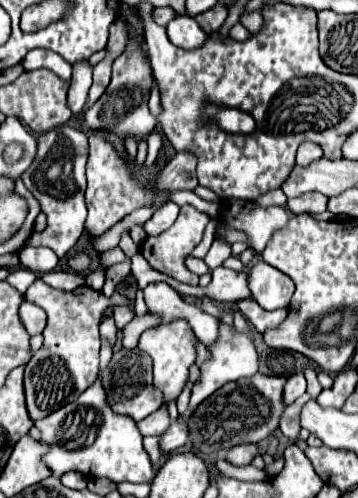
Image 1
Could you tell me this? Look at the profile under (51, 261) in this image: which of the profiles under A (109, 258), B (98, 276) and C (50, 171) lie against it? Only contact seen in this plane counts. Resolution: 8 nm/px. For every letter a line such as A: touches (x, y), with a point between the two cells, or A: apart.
A: apart
B: apart
C: touches (46, 247)

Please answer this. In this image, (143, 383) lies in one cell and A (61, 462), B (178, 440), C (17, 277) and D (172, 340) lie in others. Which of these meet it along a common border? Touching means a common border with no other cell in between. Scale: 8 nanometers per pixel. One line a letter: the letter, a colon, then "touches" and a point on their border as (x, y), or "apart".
A: touches (109, 405)
B: apart
C: apart
D: touches (152, 374)

